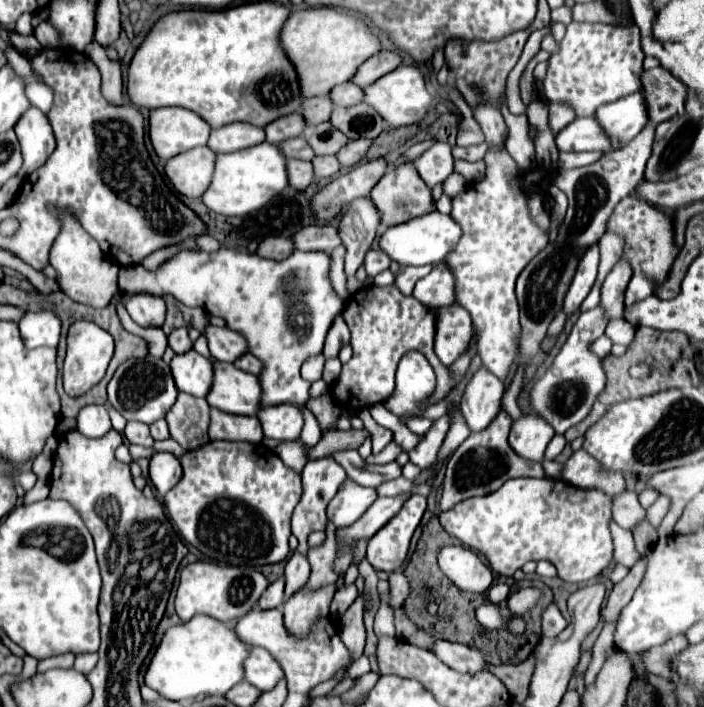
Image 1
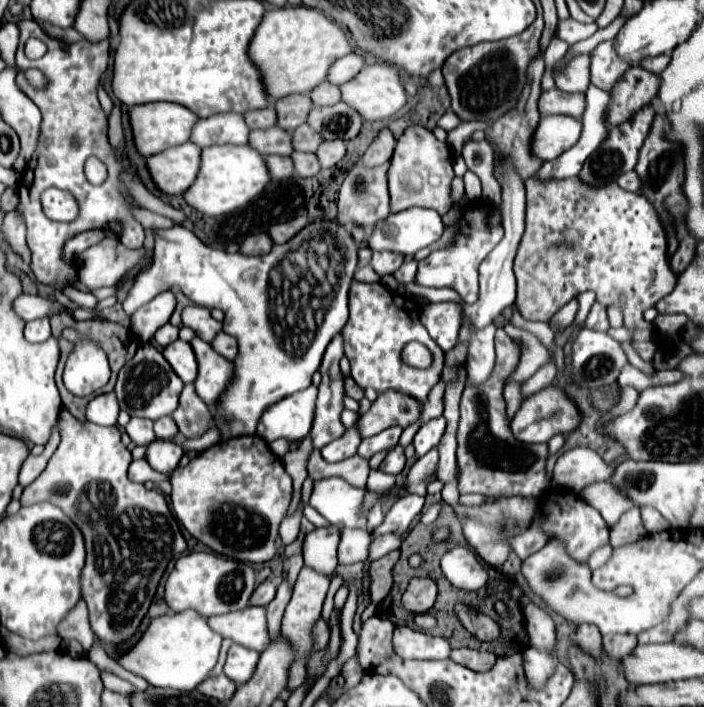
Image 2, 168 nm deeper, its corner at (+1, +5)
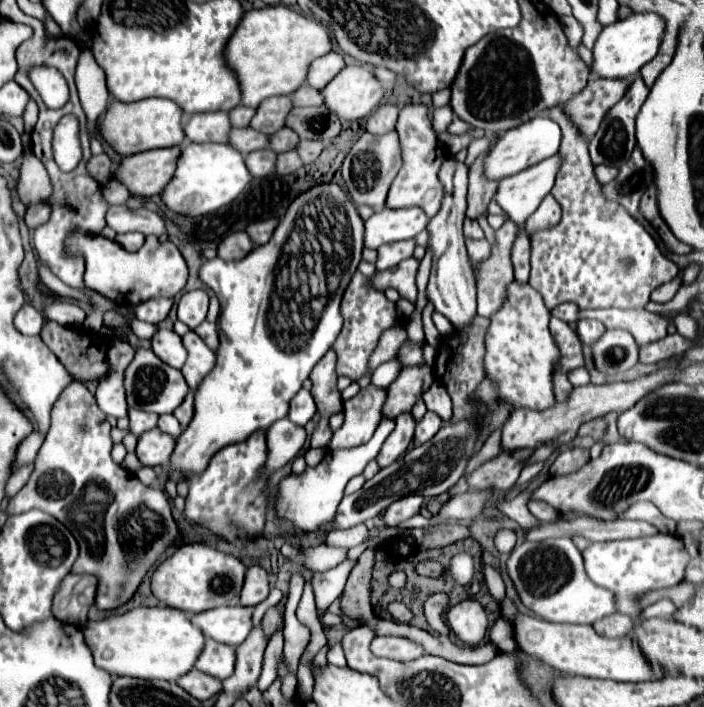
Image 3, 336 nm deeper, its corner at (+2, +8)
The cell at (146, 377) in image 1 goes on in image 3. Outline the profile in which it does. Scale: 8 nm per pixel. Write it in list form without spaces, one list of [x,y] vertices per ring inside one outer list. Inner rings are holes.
[[[139,348],[137,350],[133,362],[125,370],[123,384],[125,384],[125,394],[127,394],[129,408],[139,408],[139,410],[145,410],[145,412],[155,412],[155,414],[171,414],[183,402],[183,398],[189,392],[187,382],[181,376],[181,372],[167,366],[149,348]]]

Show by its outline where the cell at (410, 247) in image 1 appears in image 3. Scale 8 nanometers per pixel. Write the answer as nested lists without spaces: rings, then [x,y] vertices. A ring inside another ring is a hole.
[[[383,208],[365,222],[365,246],[379,248],[383,244],[411,240],[427,228],[429,216],[421,208]]]

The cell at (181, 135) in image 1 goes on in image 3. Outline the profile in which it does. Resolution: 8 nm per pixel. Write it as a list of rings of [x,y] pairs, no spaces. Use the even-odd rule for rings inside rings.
[[[145,98],[139,102],[113,102],[105,116],[99,120],[101,136],[113,146],[115,152],[121,156],[131,156],[139,154],[145,150],[153,148],[169,148],[169,146],[179,146],[185,142],[183,136],[183,110],[167,100],[167,98]]]

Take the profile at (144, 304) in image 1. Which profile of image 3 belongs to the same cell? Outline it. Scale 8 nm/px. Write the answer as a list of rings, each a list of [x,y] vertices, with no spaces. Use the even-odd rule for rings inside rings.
[[[151,298],[151,300],[145,300],[137,306],[137,318],[143,320],[143,322],[149,322],[149,324],[159,324],[167,318],[169,310],[173,306],[173,300],[171,298]]]

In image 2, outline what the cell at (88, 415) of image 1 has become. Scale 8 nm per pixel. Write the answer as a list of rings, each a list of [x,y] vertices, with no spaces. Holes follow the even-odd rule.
[[[110,391],[110,393],[104,393],[104,395],[94,397],[88,403],[86,417],[88,417],[88,421],[98,423],[98,425],[116,425],[118,411],[120,411],[120,407],[118,407],[116,393]]]

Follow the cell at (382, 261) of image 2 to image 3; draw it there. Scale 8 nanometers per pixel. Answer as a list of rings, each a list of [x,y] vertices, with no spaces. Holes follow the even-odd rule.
[[[403,240],[403,242],[395,242],[395,244],[385,244],[381,246],[377,252],[379,252],[379,258],[375,262],[377,270],[383,272],[387,268],[393,268],[395,264],[399,264],[401,260],[413,256],[413,248],[415,248],[415,242],[413,240]]]

